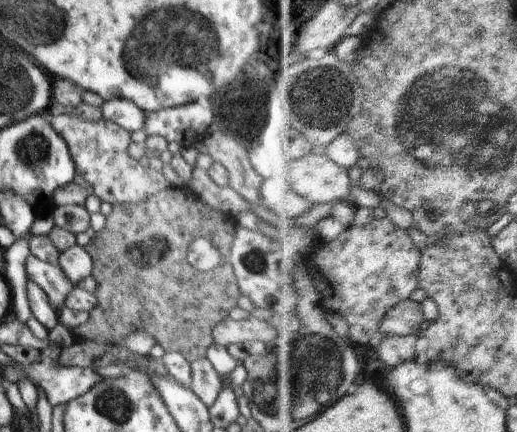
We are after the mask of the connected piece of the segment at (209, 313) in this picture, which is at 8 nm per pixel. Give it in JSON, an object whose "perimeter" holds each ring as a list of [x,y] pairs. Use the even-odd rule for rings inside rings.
{"perimeter":[[[187,190],[187,211],[183,211],[183,215],[181,215],[181,217],[173,219],[169,211],[161,211],[165,201],[161,201],[161,199],[157,197],[159,193],[161,193],[161,191],[158,191],[153,196],[147,197],[146,200],[136,204],[113,204],[111,214],[106,217],[106,226],[100,232],[96,232],[90,243],[86,245],[85,249],[92,257],[92,261],[94,263],[94,269],[91,276],[98,281],[98,290],[96,295],[98,298],[98,304],[89,312],[89,319],[83,325],[72,329],[71,333],[79,335],[79,337],[83,337],[85,340],[95,340],[96,342],[103,342],[107,345],[111,345],[115,344],[115,342],[120,339],[123,339],[123,336],[129,335],[132,331],[146,331],[150,332],[151,335],[155,335],[155,339],[159,339],[158,344],[160,347],[164,348],[165,351],[182,352],[187,363],[197,363],[199,360],[206,359],[207,353],[203,353],[203,347],[211,347],[211,333],[213,328],[217,324],[229,319],[229,311],[231,311],[231,309],[233,309],[236,305],[240,305],[242,296],[236,283],[237,277],[234,276],[234,269],[229,262],[229,253],[231,252],[231,247],[233,245],[238,225],[235,221],[234,215],[231,215],[231,213],[223,213],[223,211],[219,211],[214,207],[211,207],[211,205],[203,203],[203,201],[199,200],[198,195],[195,195],[195,193],[192,193],[189,190]],[[195,238],[206,238],[211,240],[212,245],[215,246],[222,255],[221,262],[219,262],[219,265],[213,268],[210,273],[199,271],[189,264],[187,260],[186,255],[188,253],[188,248]]]}

